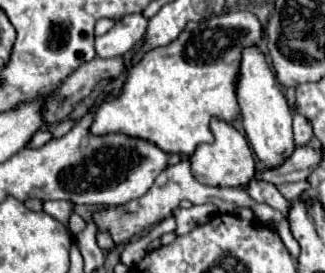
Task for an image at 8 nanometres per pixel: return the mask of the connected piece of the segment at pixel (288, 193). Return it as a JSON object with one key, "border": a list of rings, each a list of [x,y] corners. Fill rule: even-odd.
{"border":[[[301,180],[301,182],[293,182],[293,184],[279,184],[277,188],[279,188],[279,192],[287,200],[295,200],[295,198],[299,198],[309,188],[309,182],[307,180]]]}

